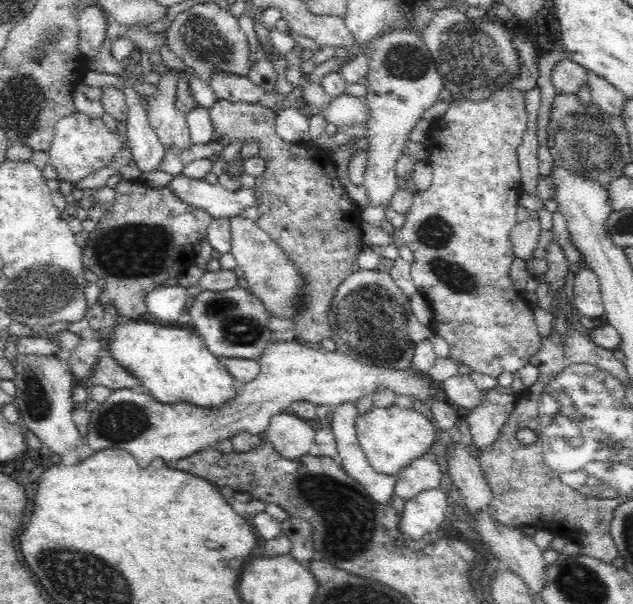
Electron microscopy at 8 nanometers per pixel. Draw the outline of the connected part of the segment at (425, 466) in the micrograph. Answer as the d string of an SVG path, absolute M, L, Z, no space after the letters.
M423 456L410 462L400 473L394 474L394 494L400 498L412 498L419 492L438 489L440 466L431 456Z

